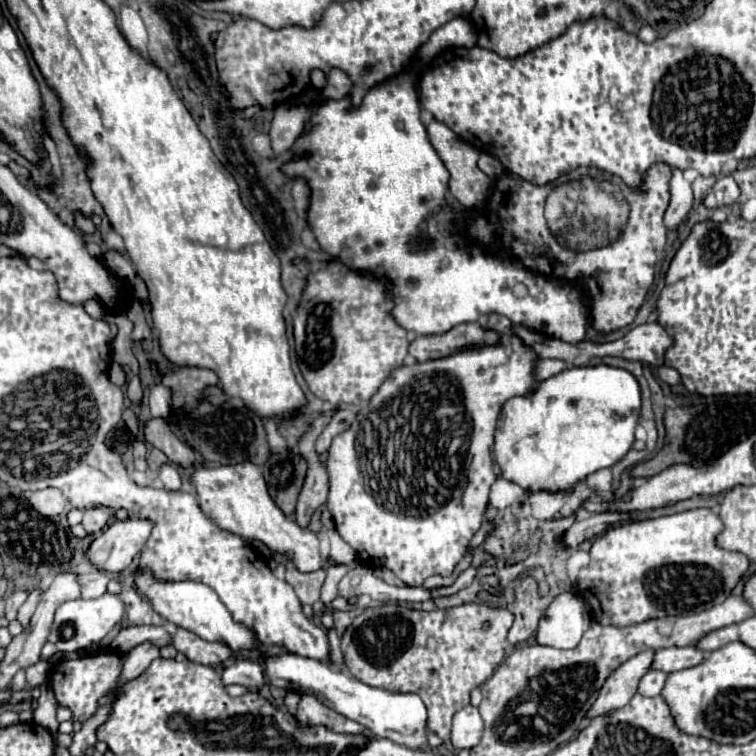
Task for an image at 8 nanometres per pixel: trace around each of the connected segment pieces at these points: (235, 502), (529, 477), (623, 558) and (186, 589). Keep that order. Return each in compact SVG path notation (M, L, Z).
M245 461L245 463L239 463L239 465L227 465L227 467L209 467L209 465L197 465L191 473L191 483L197 491L197 497L199 497L199 505L203 509L203 513L221 529L233 533L233 535L239 535L239 537L245 537L245 539L259 539L263 541L271 551L277 551L277 553L293 553L293 561L297 565L299 571L307 573L307 571L315 571L319 567L329 567L329 563L325 563L321 557L319 557L319 547L317 547L317 537L309 531L309 529L301 529L291 517L285 517L281 513L281 509L271 501L269 493L267 493L267 485L263 481L263 475L259 471L257 465L253 465L251 461Z
M595 365L595 367L569 367L561 373L557 373L555 377L543 379L531 395L527 397L513 397L509 401L505 401L505 407L501 409L501 415L497 419L497 429L495 429L495 443L493 443L493 457L497 461L497 465L501 467L501 475L513 483L517 483L519 487L527 489L527 491L549 491L549 493L557 493L557 491L571 491L581 479L585 479L587 475L611 467L617 461L621 461L627 451L631 449L633 441L635 441L635 427L637 427L637 419L639 419L639 411L641 411L641 387L635 379L635 375L631 375L627 369L619 369L619 367L609 367L609 365Z
M691 509L669 517L611 527L607 529L607 533L595 539L591 547L591 563L581 569L575 583L575 591L583 597L583 601L587 601L597 623L615 627L635 625L655 617L687 615L711 609L713 605L719 605L729 597L733 587L749 569L749 559L743 553L725 551L717 547L715 539L721 531L723 523L719 515L711 509Z
M137 573L135 575L135 585L137 589L147 595L147 599L153 603L153 609L163 615L167 621L175 623L177 627L183 627L187 631L193 631L195 635L199 635L205 641L217 641L227 645L231 651L255 651L259 649L259 641L253 633L253 629L249 629L243 623L237 623L231 613L227 611L227 607L219 601L217 593L197 581L159 581L155 579L151 573Z

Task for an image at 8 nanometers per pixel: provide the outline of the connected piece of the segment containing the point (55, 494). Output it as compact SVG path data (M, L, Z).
M51 487L43 489L43 491L35 491L29 501L31 501L33 509L43 513L45 517L61 515L67 505L67 499L63 497L63 493L59 489L51 489Z

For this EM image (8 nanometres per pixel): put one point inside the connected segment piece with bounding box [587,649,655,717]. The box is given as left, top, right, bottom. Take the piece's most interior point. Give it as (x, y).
(622, 685)

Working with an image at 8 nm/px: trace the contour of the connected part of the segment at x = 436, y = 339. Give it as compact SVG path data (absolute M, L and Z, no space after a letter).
M479 321L463 323L463 325L457 325L443 335L417 337L409 345L409 355L413 355L417 361L431 361L431 359L449 357L465 347L493 345L493 343L497 343L499 337L501 335L497 331L483 327Z

